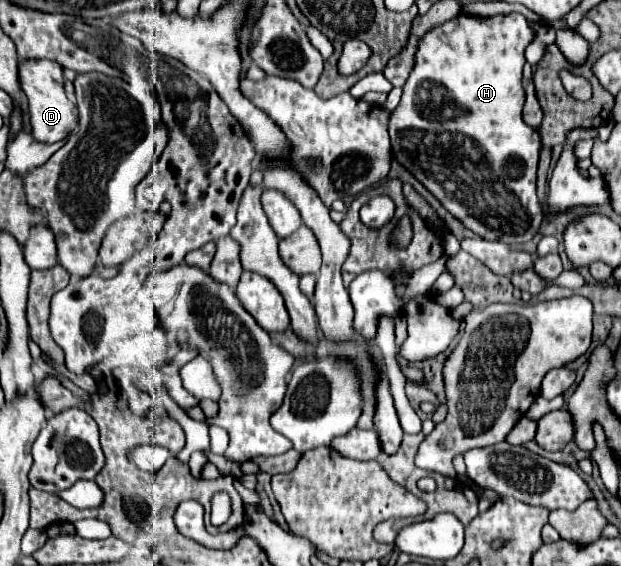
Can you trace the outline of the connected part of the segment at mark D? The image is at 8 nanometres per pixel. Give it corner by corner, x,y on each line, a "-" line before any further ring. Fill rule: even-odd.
45,58
21,60
19,62
19,82
21,82
23,94
27,96
31,134
37,142
45,142
45,144
59,142
77,128
77,116
73,114
75,106
65,96
63,68
57,62
45,60

